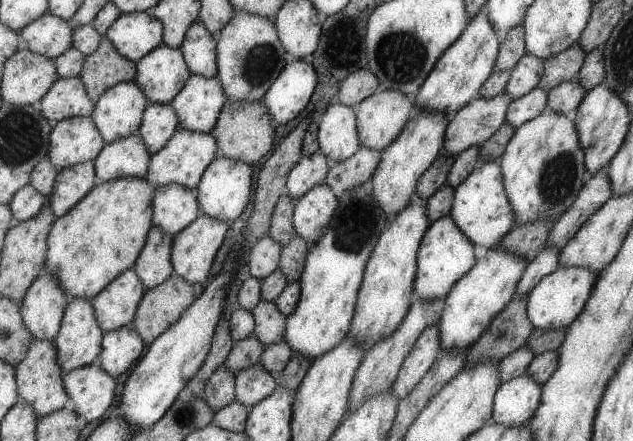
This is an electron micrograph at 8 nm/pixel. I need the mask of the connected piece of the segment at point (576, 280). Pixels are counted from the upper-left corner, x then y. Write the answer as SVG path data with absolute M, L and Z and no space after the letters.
M559 268L544 277L541 283L528 295L528 316L535 328L549 330L567 330L584 312L589 298L596 287L598 275L585 268Z

